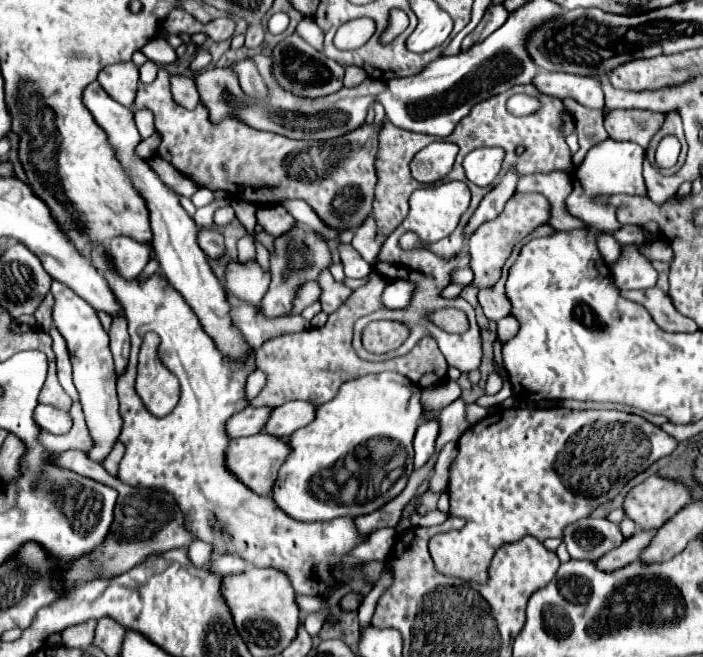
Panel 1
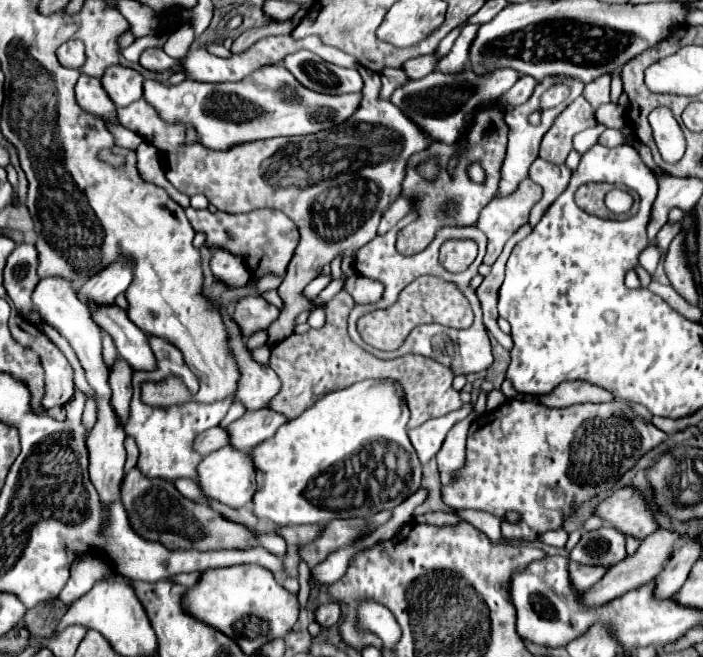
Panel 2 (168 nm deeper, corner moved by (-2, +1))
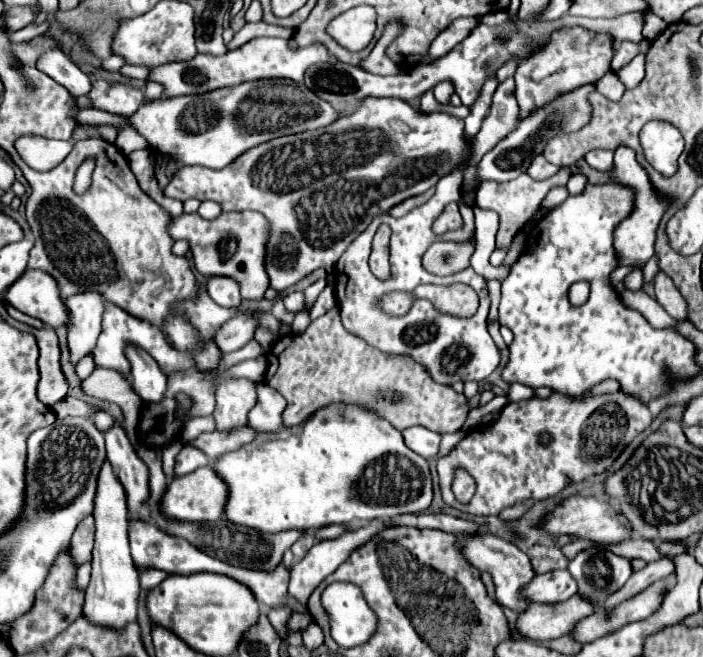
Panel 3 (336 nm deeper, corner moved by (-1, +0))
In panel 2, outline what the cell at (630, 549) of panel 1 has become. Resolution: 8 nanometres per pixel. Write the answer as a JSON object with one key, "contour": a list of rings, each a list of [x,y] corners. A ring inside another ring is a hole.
{"contour":[[[570,561],[570,575],[574,575],[574,581],[578,583],[578,587],[582,587],[582,591],[586,591],[588,587],[594,587],[604,575],[606,575],[608,567],[596,567],[596,565],[580,565]]]}

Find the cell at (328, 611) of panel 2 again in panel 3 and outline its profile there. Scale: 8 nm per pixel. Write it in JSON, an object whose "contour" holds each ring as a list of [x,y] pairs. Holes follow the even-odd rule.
{"contour":[[[305,612],[305,614],[291,614],[289,620],[287,620],[287,632],[303,630],[309,622],[313,622],[313,618],[309,616],[309,612]]]}

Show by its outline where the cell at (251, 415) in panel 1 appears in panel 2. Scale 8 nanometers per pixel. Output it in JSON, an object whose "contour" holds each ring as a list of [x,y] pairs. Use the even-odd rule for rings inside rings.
{"contour":[[[216,425],[216,427],[204,431],[204,433],[198,437],[196,443],[194,443],[194,447],[198,447],[198,453],[208,455],[208,453],[212,453],[212,451],[216,451],[216,449],[228,445],[228,443],[230,443],[230,433],[226,431],[226,427]]]}

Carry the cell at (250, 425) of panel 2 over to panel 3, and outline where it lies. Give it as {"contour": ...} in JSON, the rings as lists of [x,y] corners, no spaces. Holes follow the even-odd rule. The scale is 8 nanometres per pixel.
{"contour":[[[245,428],[245,432],[209,432],[209,434],[201,434],[195,440],[187,442],[193,448],[199,448],[201,452],[205,452],[209,456],[209,460],[217,460],[217,456],[223,456],[229,450],[237,450],[243,444],[249,444],[253,440],[253,430]]]}

